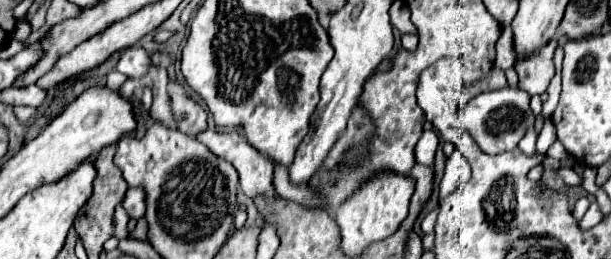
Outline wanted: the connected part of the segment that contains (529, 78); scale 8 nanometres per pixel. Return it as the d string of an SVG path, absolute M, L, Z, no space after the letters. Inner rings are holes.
M556 37L544 49L514 65L520 77L518 85L520 89L524 89L530 95L542 95L548 89L548 83L554 77L554 63L552 63L554 49L556 49Z

